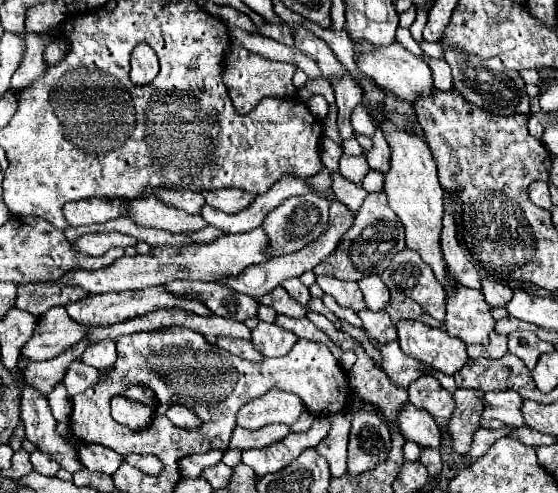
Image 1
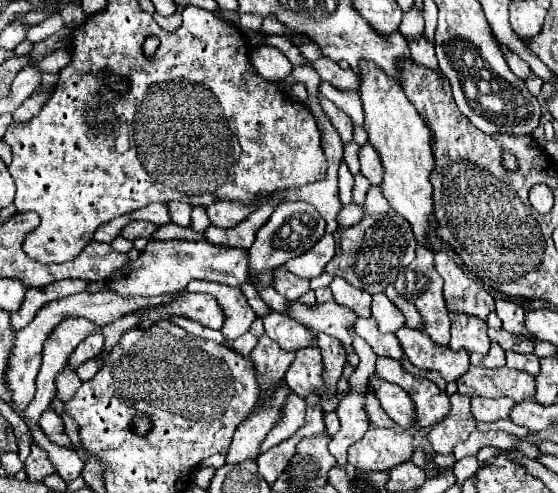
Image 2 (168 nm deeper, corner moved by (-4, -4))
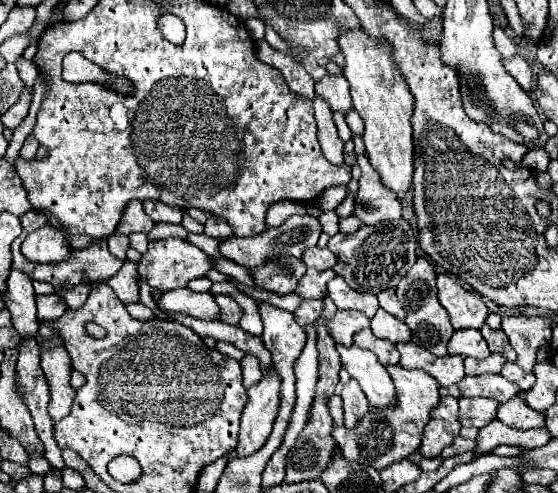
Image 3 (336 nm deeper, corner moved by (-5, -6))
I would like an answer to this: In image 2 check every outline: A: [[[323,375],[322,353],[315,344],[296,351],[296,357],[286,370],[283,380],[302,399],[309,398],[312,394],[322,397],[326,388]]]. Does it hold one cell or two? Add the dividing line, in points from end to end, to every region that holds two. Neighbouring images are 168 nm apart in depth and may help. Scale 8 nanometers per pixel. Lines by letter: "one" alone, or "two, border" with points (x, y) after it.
A: one

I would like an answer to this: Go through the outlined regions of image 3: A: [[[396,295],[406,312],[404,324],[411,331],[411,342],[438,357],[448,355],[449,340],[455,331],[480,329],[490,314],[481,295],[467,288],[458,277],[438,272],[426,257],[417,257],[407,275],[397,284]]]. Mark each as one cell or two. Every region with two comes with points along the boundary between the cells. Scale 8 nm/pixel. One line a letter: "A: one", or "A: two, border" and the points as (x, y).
A: two, border (437, 271), (435, 275), (437, 299), (455, 330)

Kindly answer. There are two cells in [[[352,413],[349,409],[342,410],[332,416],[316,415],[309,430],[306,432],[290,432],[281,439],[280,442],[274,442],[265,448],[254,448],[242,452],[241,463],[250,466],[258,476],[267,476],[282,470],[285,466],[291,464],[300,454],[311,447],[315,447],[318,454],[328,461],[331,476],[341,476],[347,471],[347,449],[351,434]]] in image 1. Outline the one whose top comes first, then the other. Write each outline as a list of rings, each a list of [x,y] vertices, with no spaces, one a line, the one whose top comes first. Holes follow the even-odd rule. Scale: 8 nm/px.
[[[349,409],[329,416],[331,428],[315,450],[328,461],[331,476],[341,476],[347,471],[347,449],[351,434],[352,413]]]
[[[316,415],[309,430],[306,432],[290,432],[287,436],[281,439],[280,442],[274,442],[265,448],[254,448],[252,450],[244,450],[242,452],[241,463],[250,466],[258,476],[267,476],[282,470],[285,466],[291,464],[300,454],[311,447],[318,446],[319,442],[324,440],[331,428],[329,417]]]

